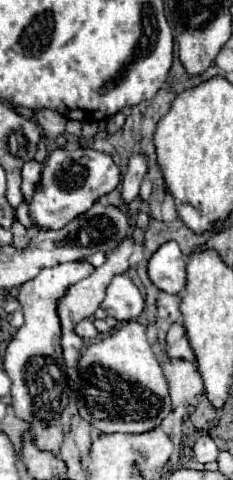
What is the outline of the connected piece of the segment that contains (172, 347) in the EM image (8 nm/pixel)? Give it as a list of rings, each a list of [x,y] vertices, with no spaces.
[[[173,324],[167,332],[167,354],[169,358],[185,358],[185,360],[195,360],[195,354],[191,350],[191,344],[185,336],[183,324]]]

